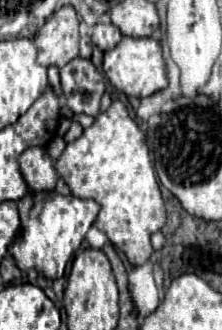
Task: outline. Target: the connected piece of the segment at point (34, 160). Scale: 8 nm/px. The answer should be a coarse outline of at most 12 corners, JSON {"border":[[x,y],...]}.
{"border":[[45,147],[19,157],[31,191],[51,191],[57,171]]}

